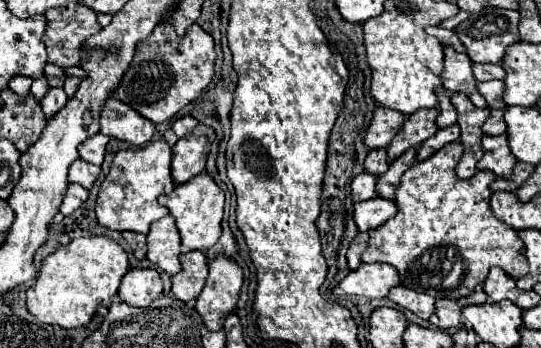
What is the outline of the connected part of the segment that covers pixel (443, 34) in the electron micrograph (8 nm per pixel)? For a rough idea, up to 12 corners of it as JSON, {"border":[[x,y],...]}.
{"border":[[427,27],[443,45],[465,51],[455,31],[443,27]]}

